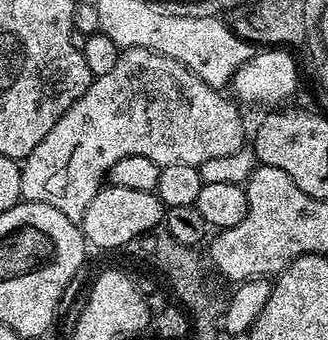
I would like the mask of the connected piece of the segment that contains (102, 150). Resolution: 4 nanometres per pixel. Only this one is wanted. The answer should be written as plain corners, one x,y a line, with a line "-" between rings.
129,47
120,50
113,69
104,75
94,76
91,84
85,89
83,96
61,116
57,121
57,125
53,125
53,129
49,129
49,133
45,133
45,141
41,141
41,145
37,145
37,149
33,149
33,153
29,153
27,158
22,160
21,193
23,194
23,199
28,203
48,203
53,205
53,209
61,209
61,213
65,213
65,217
79,221
82,220
89,201
93,201
93,197
97,197
97,193
104,186
109,172
113,169
113,165
117,165
117,161
121,161
121,157
126,155
149,157
149,161
153,161
159,167
168,167
169,165
193,165
194,167
199,167
205,161
210,161
212,157
229,157
229,153
237,153
244,150
243,119
239,116
240,104
232,101
230,98
227,100
223,94
222,90
211,87
205,81
201,81
201,77
194,75
181,61
177,61
173,57
150,51
144,47

